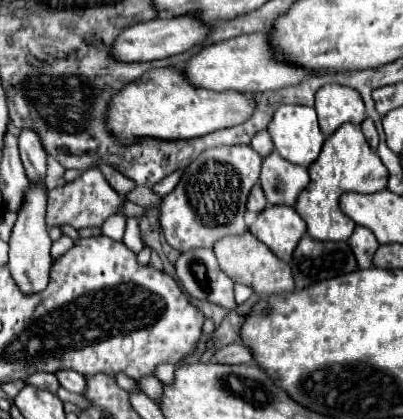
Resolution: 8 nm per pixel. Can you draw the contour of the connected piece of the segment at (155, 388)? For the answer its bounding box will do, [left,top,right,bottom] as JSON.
[136,377,162,403]

